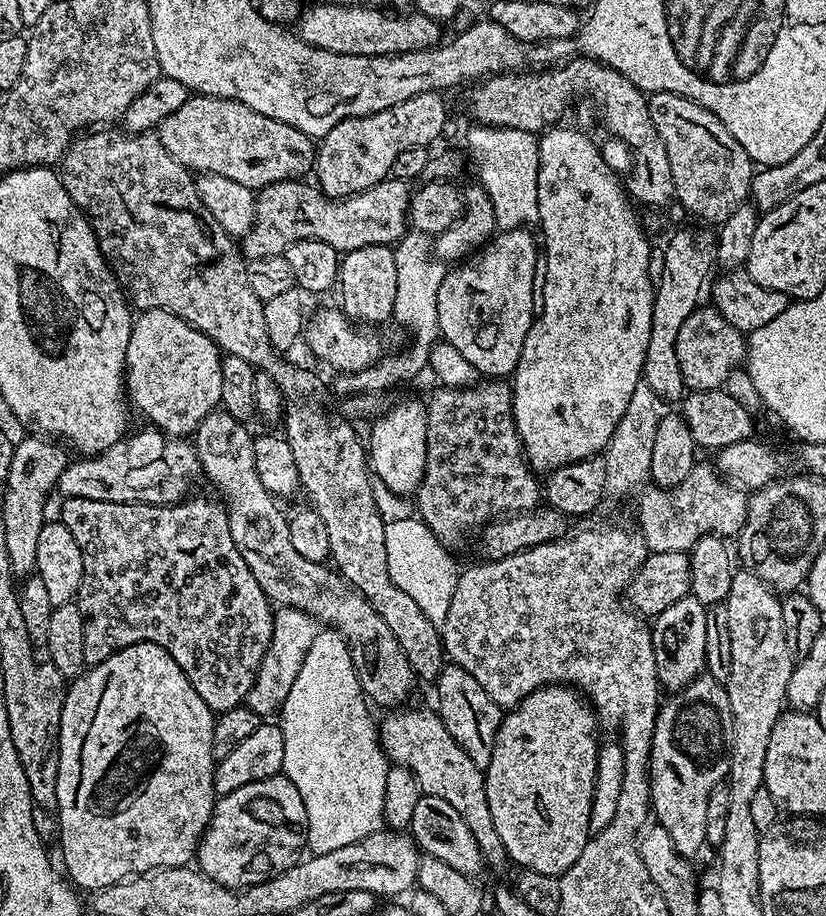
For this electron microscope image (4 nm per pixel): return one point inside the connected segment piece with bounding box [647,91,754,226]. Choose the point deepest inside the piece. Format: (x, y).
(711, 175)

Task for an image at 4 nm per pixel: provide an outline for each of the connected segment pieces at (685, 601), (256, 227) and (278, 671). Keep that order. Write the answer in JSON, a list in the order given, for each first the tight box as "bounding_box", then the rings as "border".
[{"bounding_box":[651,594,708,689],"border":[[[689,594],[655,616],[651,629],[656,676],[665,689],[685,688],[705,671],[704,659],[708,656],[708,612],[705,604]]]},{"bounding_box":[242,178,326,262],"border":[[[300,178],[274,182],[255,193],[254,215],[242,239],[242,247],[248,262],[265,260],[269,256],[284,256],[297,241],[323,241],[326,197],[319,187],[311,183],[303,184],[304,182]]]},{"bounding_box":[244,607,320,718],"border":[[[291,607],[289,610],[278,608],[273,611],[270,646],[263,656],[254,686],[251,687],[244,703],[245,707],[254,710],[262,718],[273,717],[270,715],[283,707],[286,696],[290,694],[294,681],[298,678],[302,662],[305,661],[308,650],[320,633],[320,626],[317,626],[309,614],[311,614],[309,611],[301,607]]]}]

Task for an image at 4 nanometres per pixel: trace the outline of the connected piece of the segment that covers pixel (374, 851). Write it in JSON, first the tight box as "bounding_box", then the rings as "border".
{"bounding_box":[336,830,421,898],"border":[[[381,830],[353,844],[340,844],[336,850],[336,888],[339,892],[366,890],[378,898],[411,893],[417,887],[421,855],[415,839],[403,831]]]}

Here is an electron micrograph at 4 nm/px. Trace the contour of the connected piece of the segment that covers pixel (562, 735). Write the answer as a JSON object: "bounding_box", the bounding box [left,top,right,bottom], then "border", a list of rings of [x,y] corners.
{"bounding_box":[485,684,601,876],"border":[[[547,684],[545,688],[534,690],[516,705],[501,719],[500,729],[494,742],[494,754],[490,758],[490,766],[486,770],[485,790],[486,799],[489,802],[490,813],[493,814],[494,827],[502,840],[502,846],[507,852],[507,859],[518,864],[521,869],[537,871],[539,874],[555,876],[564,875],[565,870],[578,862],[578,854],[588,845],[590,833],[590,806],[594,798],[594,780],[596,778],[596,760],[601,756],[601,749],[596,749],[596,724],[598,717],[589,701],[577,689],[562,684]]]}

